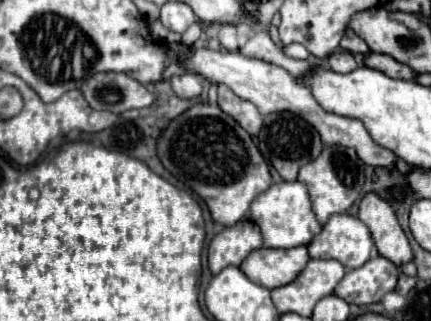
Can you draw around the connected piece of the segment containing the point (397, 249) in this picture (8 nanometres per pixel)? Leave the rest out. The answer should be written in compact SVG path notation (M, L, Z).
M366 193L360 201L358 219L366 223L368 229L372 231L372 239L382 257L396 263L396 267L412 261L410 243L390 203L380 199L376 193Z

